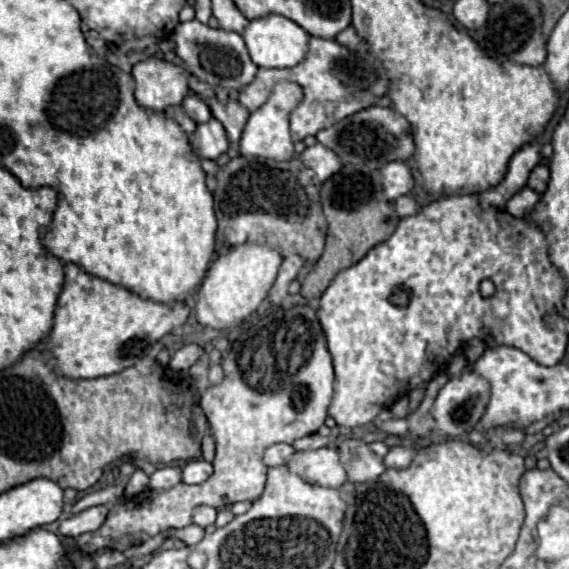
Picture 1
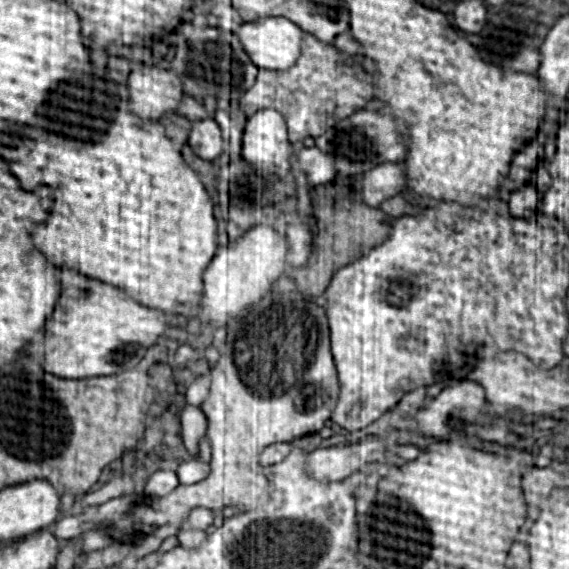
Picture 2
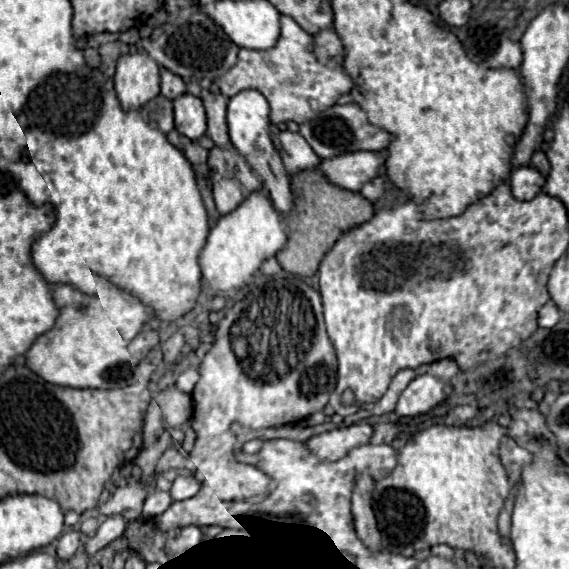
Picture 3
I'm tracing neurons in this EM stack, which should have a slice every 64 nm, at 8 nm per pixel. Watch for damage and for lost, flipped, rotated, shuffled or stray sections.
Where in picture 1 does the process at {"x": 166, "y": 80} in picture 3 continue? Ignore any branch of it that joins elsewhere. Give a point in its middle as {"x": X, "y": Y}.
{"x": 198, "y": 109}

